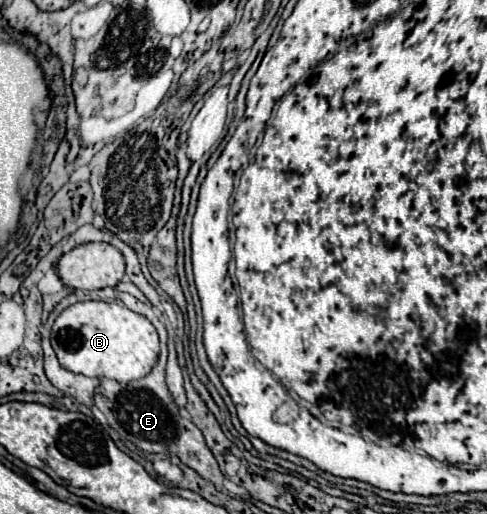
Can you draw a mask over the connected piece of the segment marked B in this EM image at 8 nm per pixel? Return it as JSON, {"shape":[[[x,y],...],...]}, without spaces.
{"shape":[[[85,301],[85,303],[75,303],[75,305],[67,307],[53,323],[51,345],[57,353],[59,363],[65,369],[87,375],[87,377],[115,379],[119,383],[127,383],[127,381],[145,377],[159,359],[159,337],[157,337],[155,327],[151,325],[151,321],[139,313],[133,313],[125,305],[105,303],[105,301]]]}

